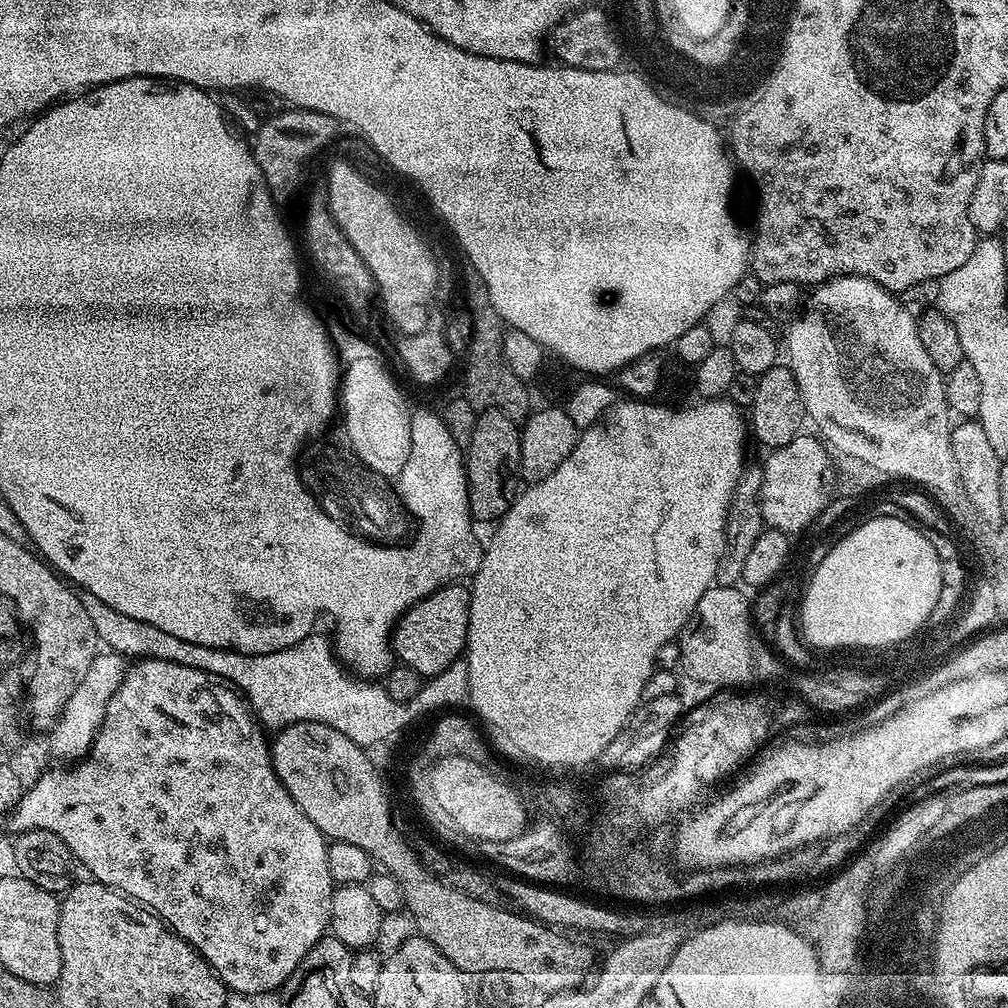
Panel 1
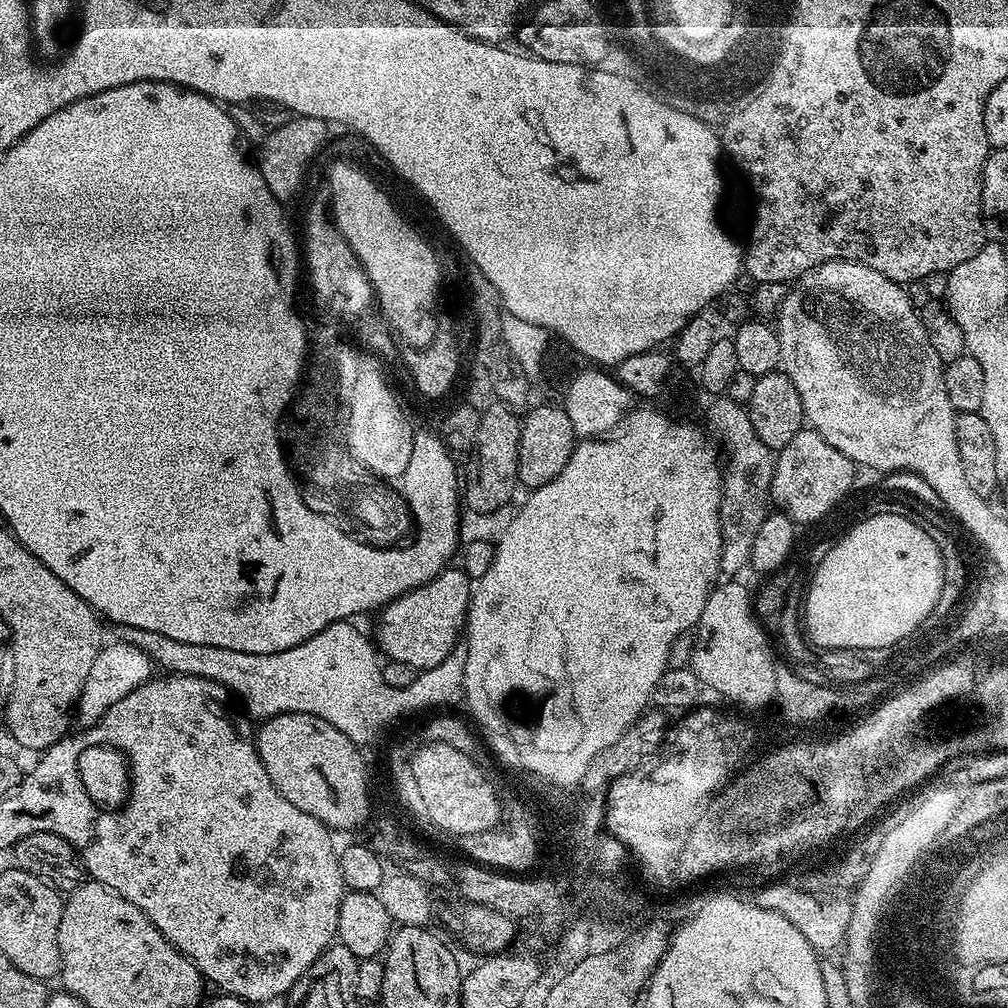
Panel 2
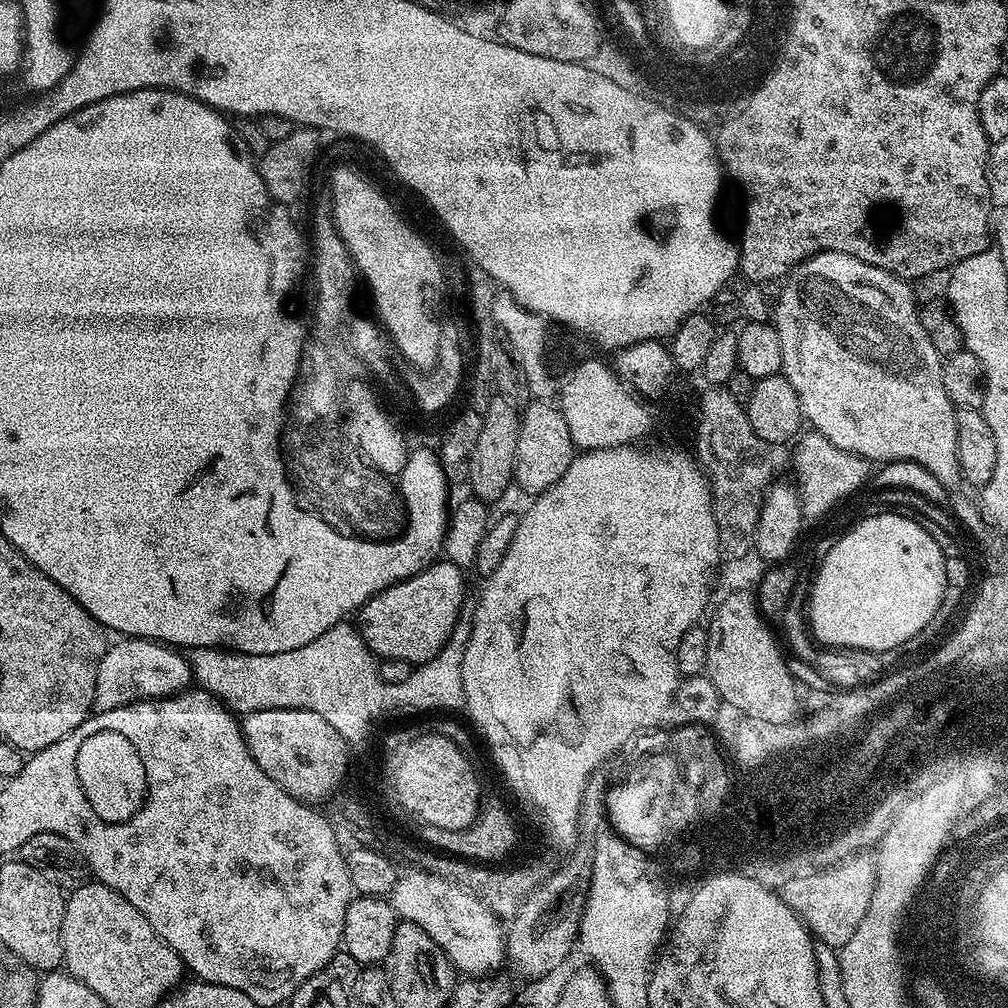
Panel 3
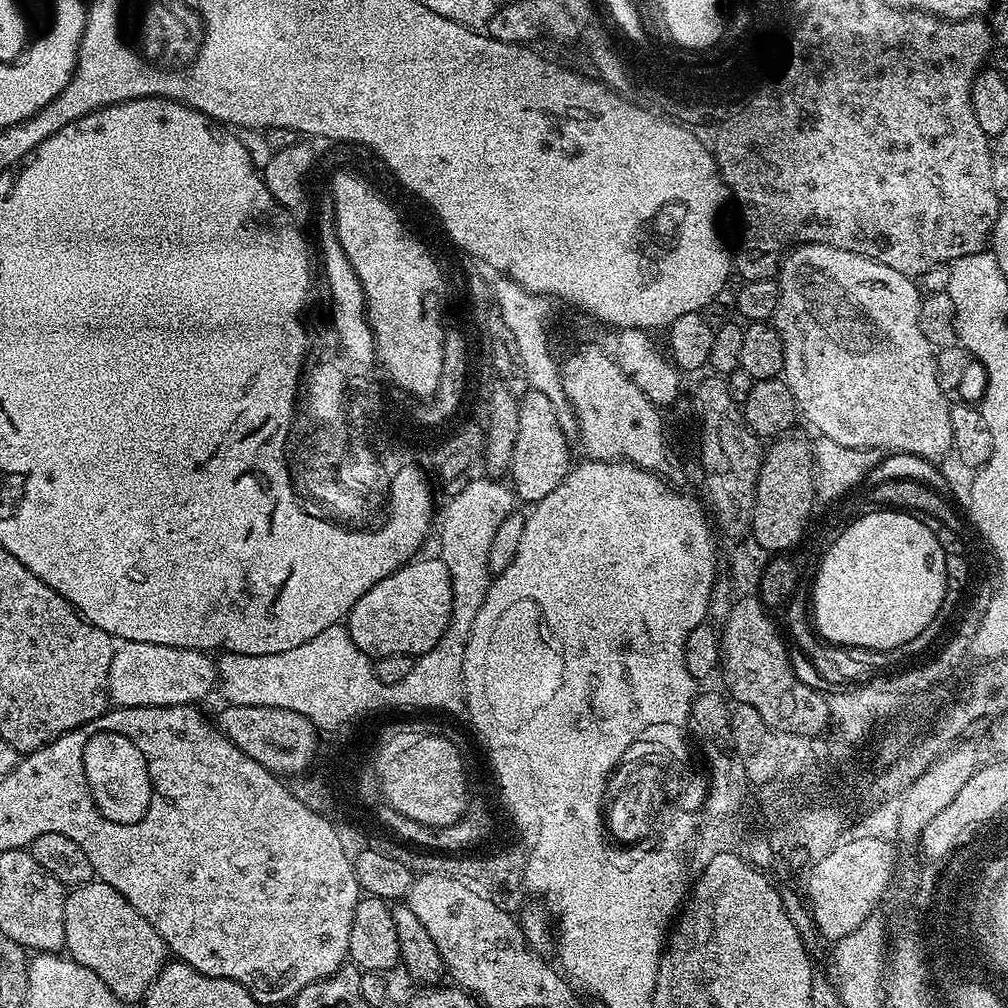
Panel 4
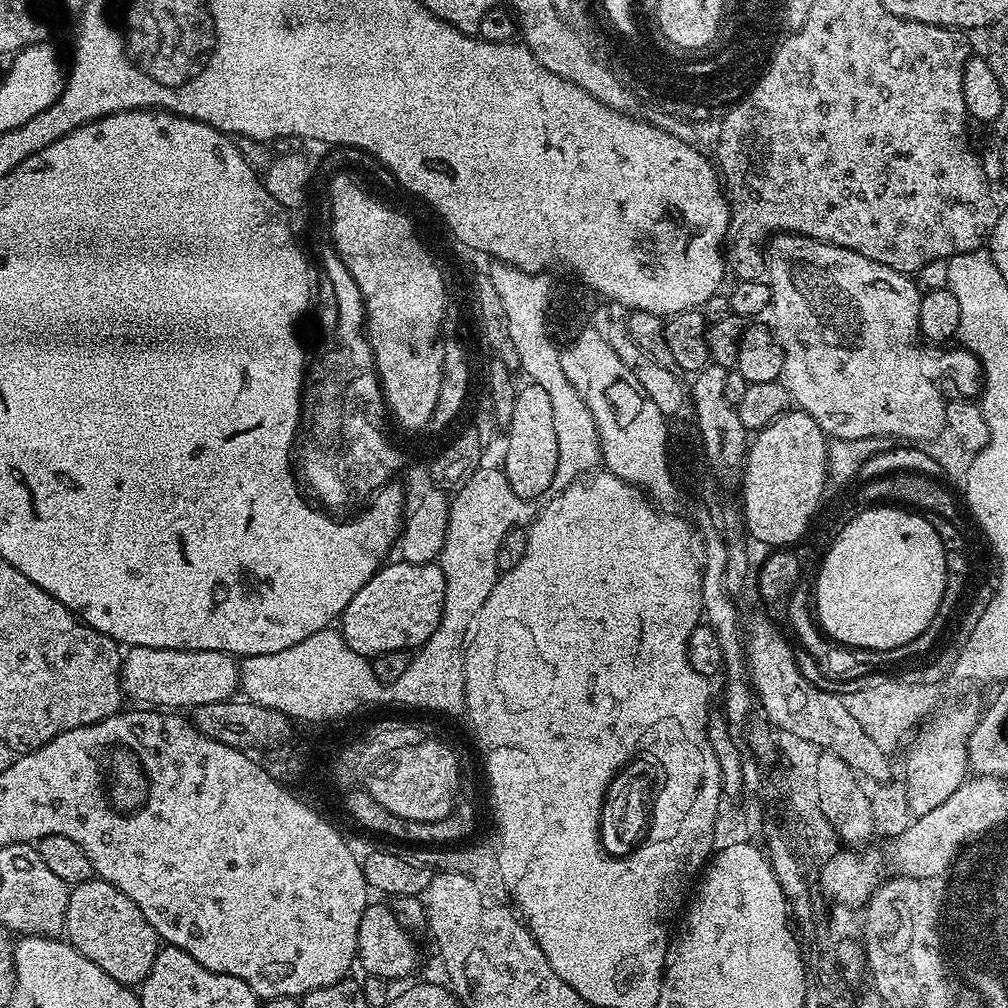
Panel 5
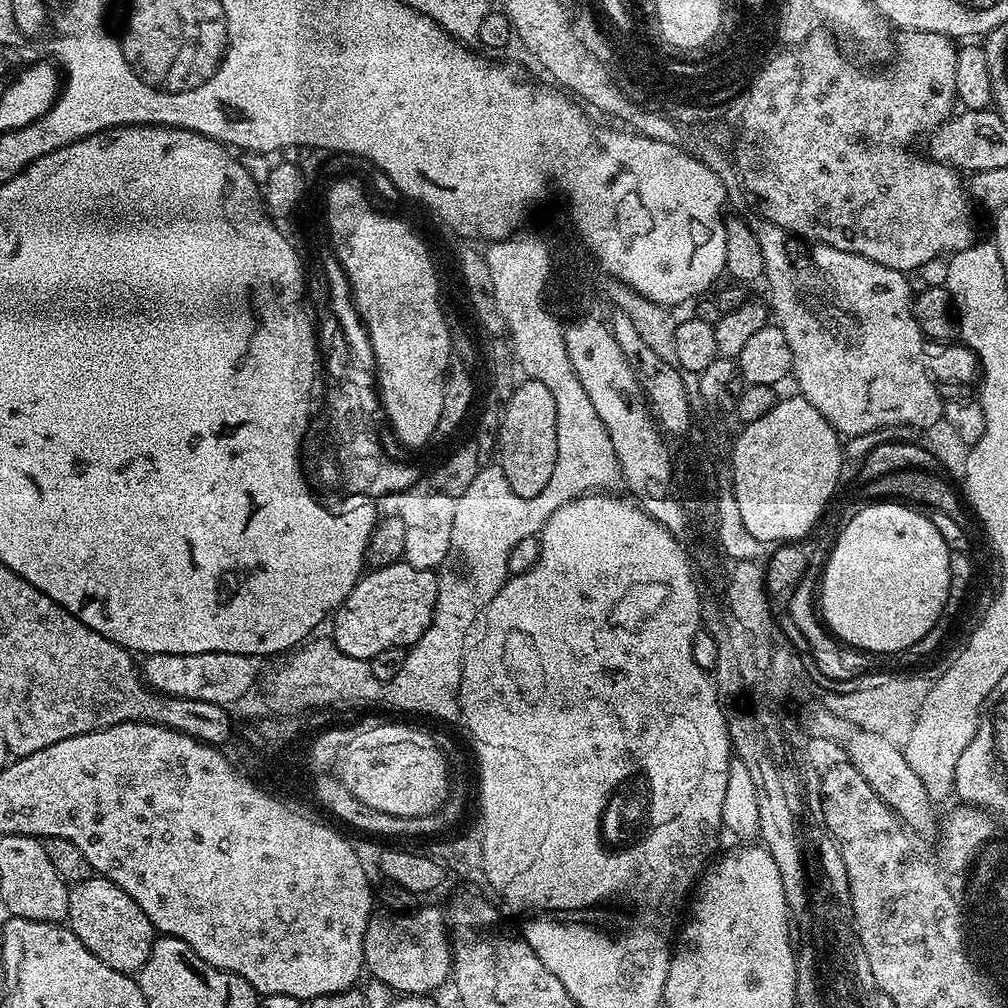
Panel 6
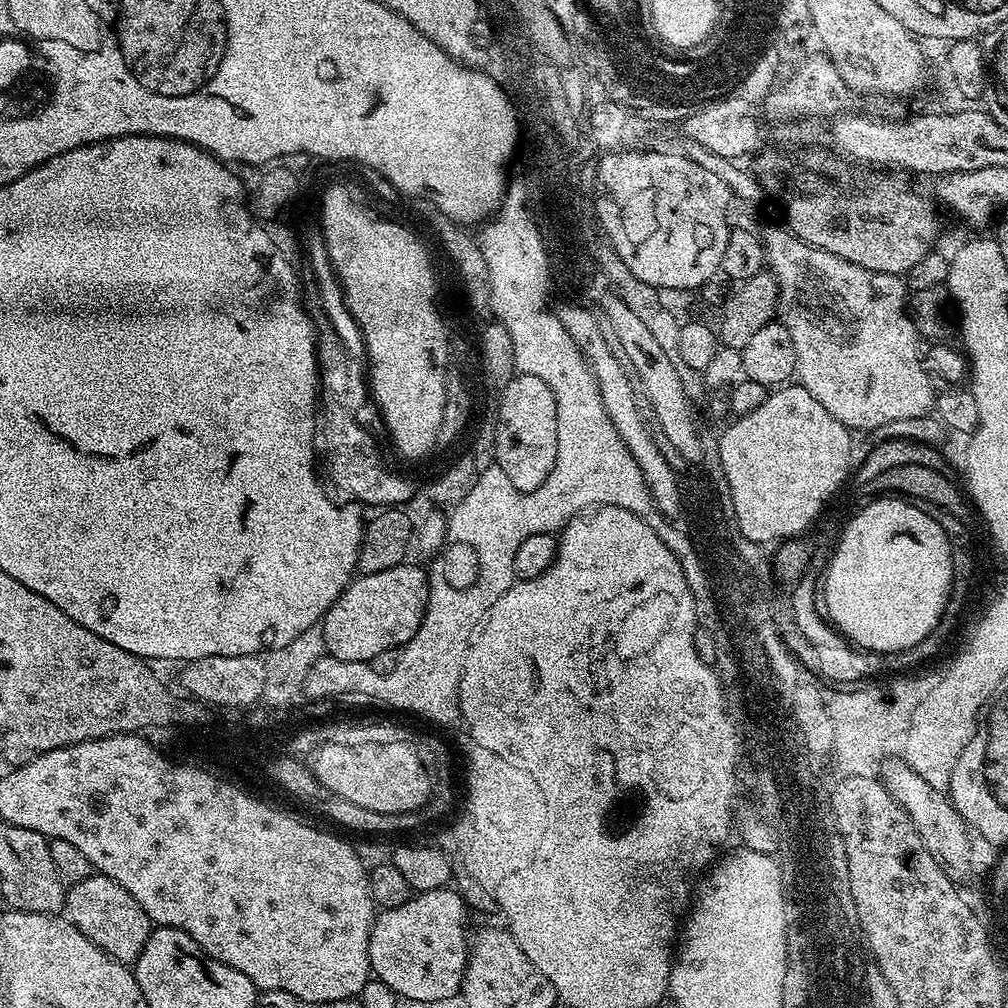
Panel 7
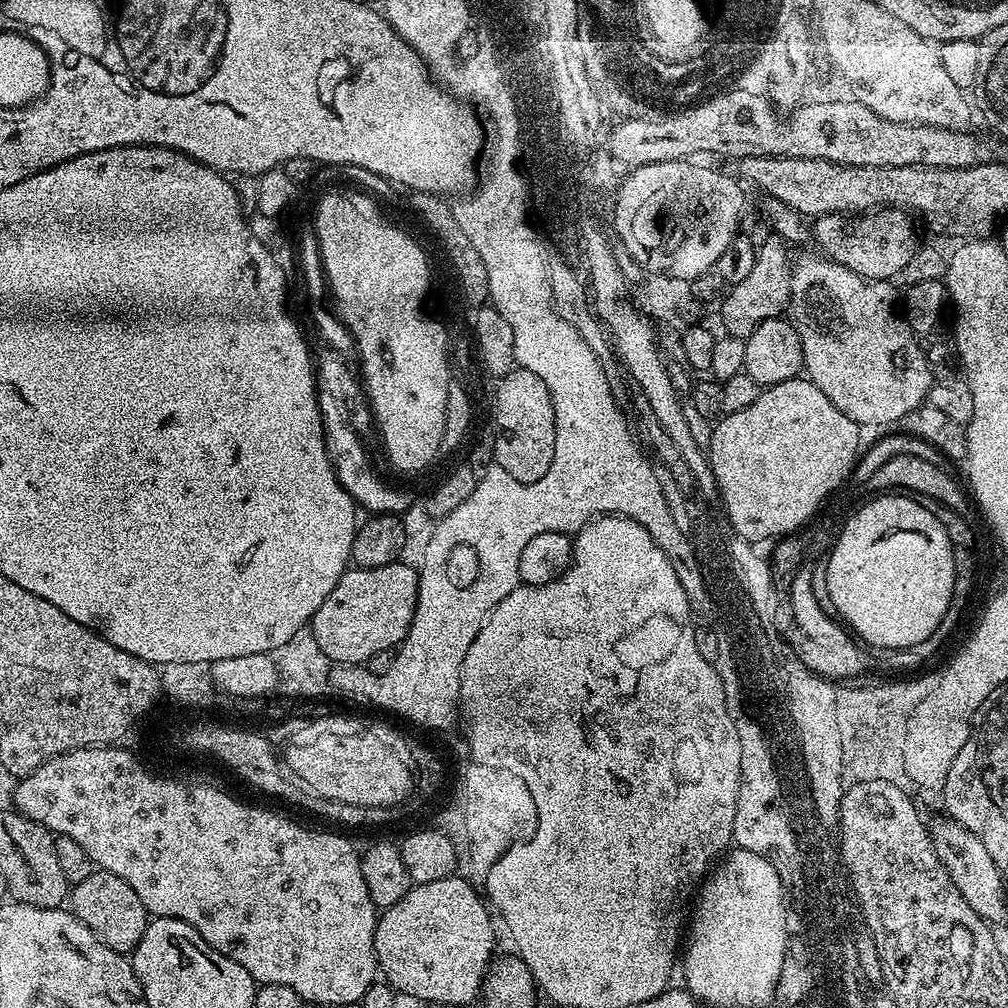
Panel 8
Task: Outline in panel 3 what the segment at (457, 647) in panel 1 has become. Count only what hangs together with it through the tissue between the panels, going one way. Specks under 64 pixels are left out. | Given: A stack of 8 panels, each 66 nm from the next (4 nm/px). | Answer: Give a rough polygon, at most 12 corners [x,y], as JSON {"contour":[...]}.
{"contour":[[440,558],[369,598],[380,660],[425,664],[465,611],[465,569]]}

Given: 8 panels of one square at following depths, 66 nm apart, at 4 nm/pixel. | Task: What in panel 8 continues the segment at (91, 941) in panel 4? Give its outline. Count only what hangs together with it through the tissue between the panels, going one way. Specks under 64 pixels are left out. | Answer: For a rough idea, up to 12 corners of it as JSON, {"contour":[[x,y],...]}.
{"contour":[[93,870],[70,910],[110,950],[132,953],[149,922],[118,874]]}

